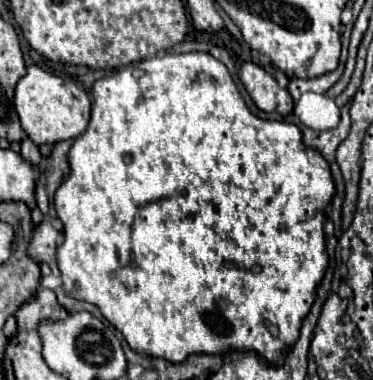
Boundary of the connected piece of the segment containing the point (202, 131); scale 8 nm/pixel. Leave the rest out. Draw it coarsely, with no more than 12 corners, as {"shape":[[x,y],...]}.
{"shape":[[207,52],[91,86],[63,288],[281,362],[329,164]]}

